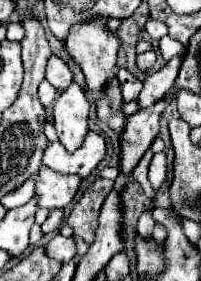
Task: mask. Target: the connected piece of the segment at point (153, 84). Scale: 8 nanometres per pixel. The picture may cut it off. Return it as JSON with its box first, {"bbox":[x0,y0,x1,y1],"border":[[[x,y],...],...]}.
{"bbox":[138,58,180,110],"border":[[[180,58],[170,60],[162,70],[158,70],[156,74],[150,74],[144,82],[144,88],[138,96],[138,106],[144,110],[152,104],[156,104],[158,100],[162,100],[174,86],[174,80],[178,76],[178,68],[180,68]]]}

